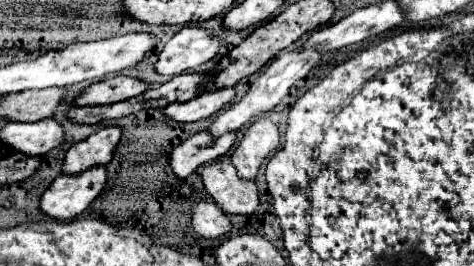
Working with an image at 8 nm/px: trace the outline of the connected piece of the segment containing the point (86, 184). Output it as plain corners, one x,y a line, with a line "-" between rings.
97,166
77,176
57,176
43,192
39,208
43,214
57,220
73,220
79,216
103,190
107,168

